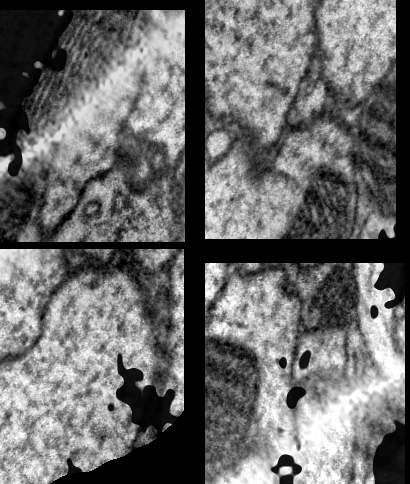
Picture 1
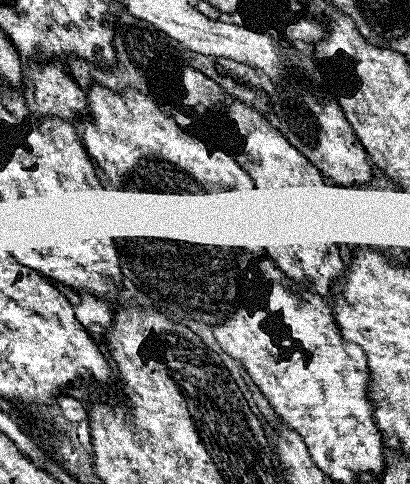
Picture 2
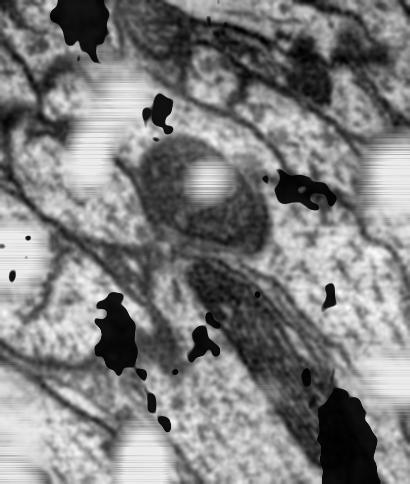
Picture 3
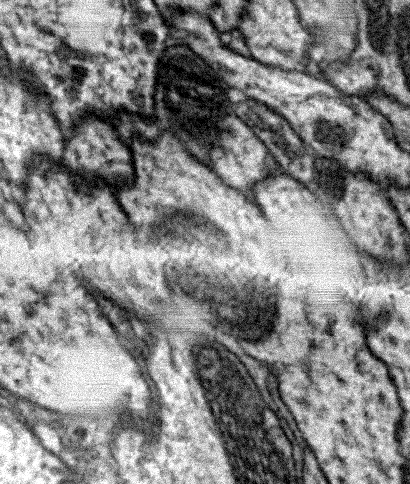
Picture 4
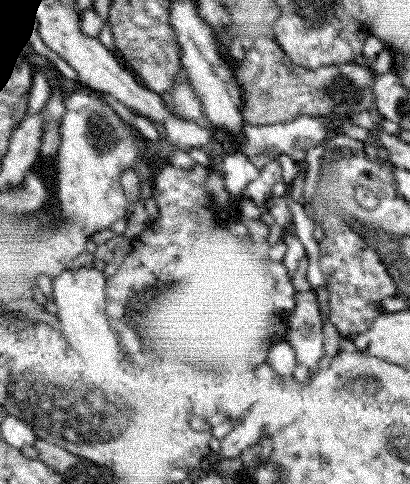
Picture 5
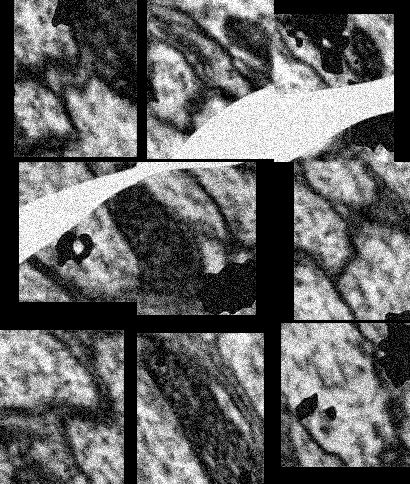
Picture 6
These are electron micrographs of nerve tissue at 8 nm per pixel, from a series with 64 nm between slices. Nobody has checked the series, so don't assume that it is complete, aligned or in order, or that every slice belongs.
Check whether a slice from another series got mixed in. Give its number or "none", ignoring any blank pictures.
5

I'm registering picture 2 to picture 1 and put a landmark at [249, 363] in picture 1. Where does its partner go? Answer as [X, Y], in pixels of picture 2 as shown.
[153, 156]

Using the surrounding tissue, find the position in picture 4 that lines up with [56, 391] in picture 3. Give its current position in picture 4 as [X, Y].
[27, 421]

